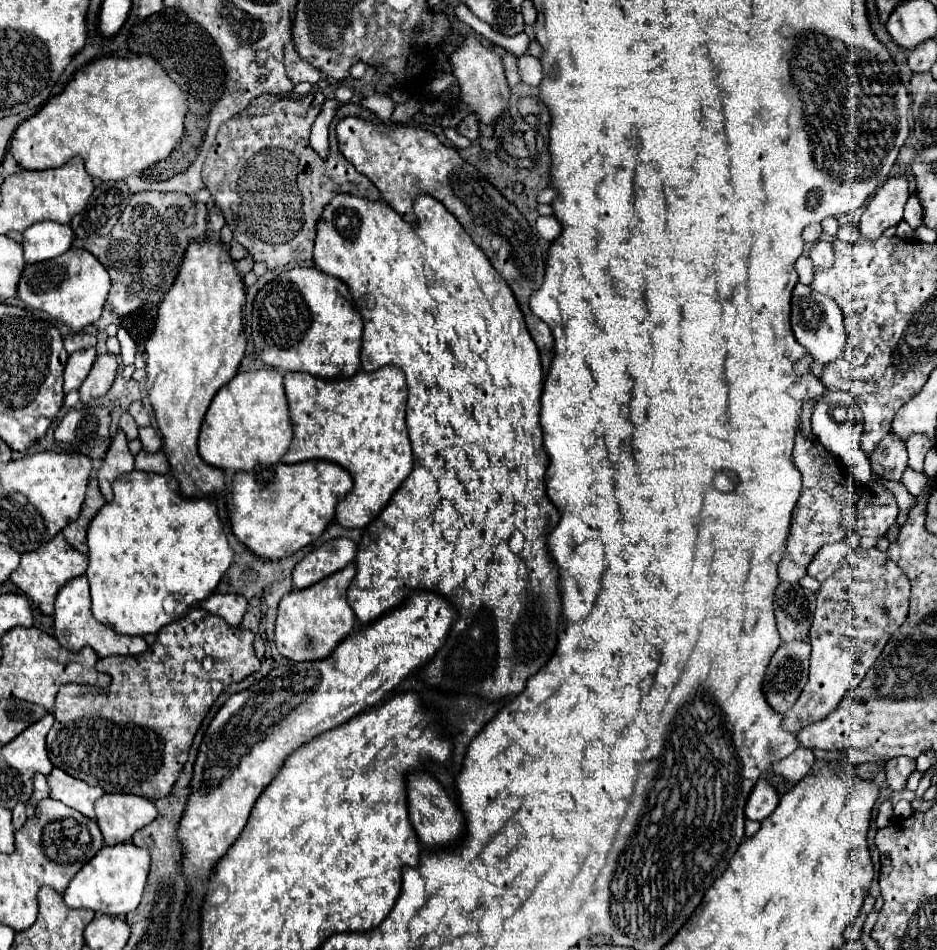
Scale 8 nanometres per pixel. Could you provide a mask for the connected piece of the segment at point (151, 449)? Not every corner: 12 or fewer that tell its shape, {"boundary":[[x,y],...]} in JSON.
{"boundary":[[140,427],[144,451],[156,453],[162,439],[154,427]]}

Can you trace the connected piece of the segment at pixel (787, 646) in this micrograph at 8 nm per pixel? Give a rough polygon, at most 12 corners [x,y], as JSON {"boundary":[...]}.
{"boundary":[[808,639],[782,643],[764,695],[786,713],[808,681]]}

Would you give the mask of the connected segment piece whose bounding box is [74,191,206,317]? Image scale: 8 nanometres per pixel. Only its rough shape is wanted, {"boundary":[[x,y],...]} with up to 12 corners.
{"boundary":[[130,197],[112,233],[76,239],[110,273],[106,309],[160,303],[206,205]]}

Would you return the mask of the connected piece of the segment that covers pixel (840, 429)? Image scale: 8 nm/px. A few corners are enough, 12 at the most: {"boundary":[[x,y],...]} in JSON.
{"boundary":[[848,391],[812,407],[814,437],[855,481],[872,481],[862,411]]}

